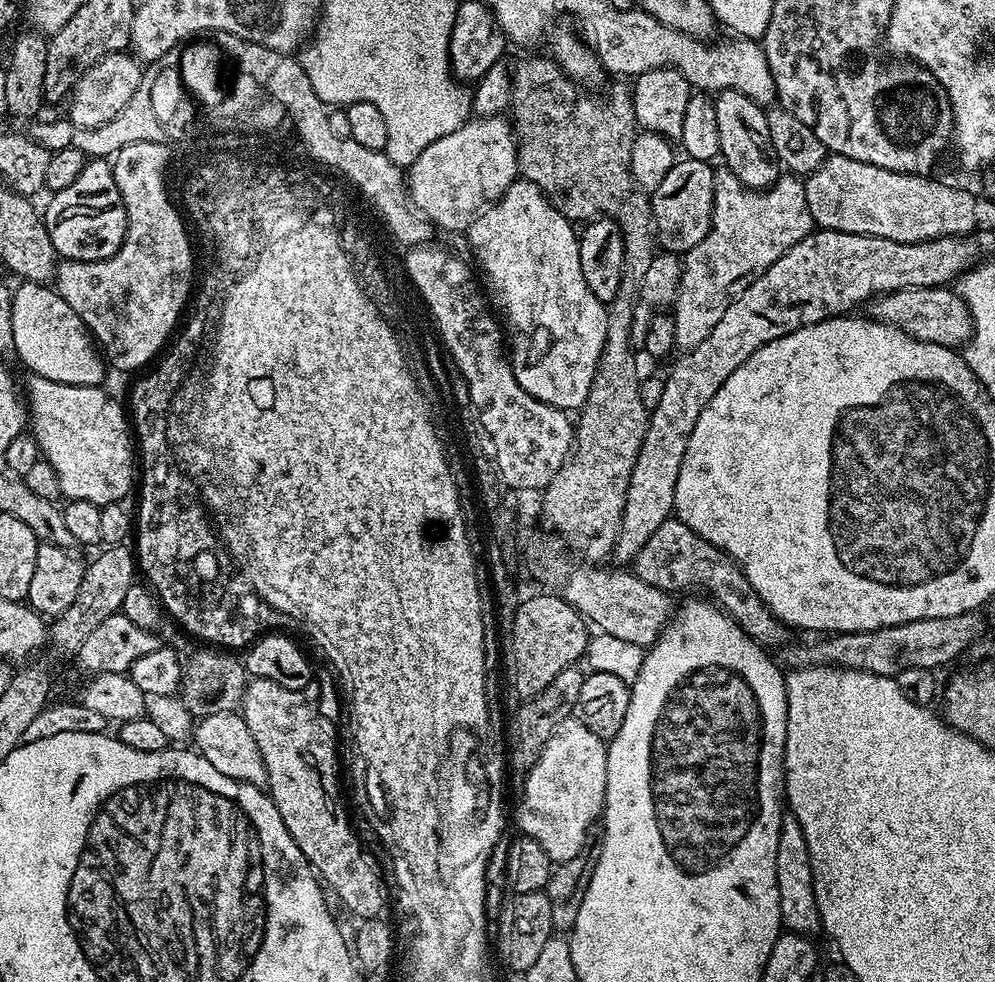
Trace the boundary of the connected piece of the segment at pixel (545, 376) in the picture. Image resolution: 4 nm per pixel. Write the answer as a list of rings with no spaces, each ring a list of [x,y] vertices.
[[[517,178],[499,200],[487,205],[466,229],[468,244],[477,262],[484,267],[488,284],[508,319],[510,363],[518,386],[522,386],[526,394],[565,410],[584,407],[602,346],[606,342],[608,317],[607,307],[590,294],[590,286],[586,286],[586,278],[582,278],[580,242],[577,229],[572,228],[575,228],[573,221],[565,218],[551,204],[538,185]]]

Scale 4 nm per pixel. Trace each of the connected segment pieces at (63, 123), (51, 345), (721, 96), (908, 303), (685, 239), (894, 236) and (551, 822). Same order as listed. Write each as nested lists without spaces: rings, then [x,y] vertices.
[[[145,71],[138,82],[138,90],[134,90],[130,102],[126,102],[126,106],[122,106],[122,110],[118,110],[118,114],[114,114],[114,118],[110,118],[110,122],[102,126],[79,128],[67,118],[60,118],[60,120],[48,120],[45,124],[34,125],[30,129],[30,135],[51,153],[78,150],[86,158],[112,158],[126,146],[134,146],[134,142],[165,143],[168,138],[158,123],[157,116],[154,115],[152,93],[157,80],[157,74]]]
[[[24,282],[19,285],[12,293],[12,313],[14,314],[14,346],[16,347],[15,355],[20,356],[20,360],[29,369],[29,373],[50,378],[54,382],[63,384],[77,384],[78,386],[90,386],[91,388],[103,385],[104,368],[106,361],[98,351],[94,343],[92,333],[70,310],[70,302],[66,302],[60,297],[60,293],[55,287],[49,286],[44,282]]]
[[[734,89],[717,91],[714,99],[718,110],[718,142],[723,163],[747,188],[768,188],[780,179],[782,165],[776,159],[776,151],[770,142],[767,111],[760,103]]]
[[[948,286],[907,288],[897,292],[886,292],[871,301],[871,308],[871,319],[894,326],[922,342],[960,350],[972,337],[971,312],[959,294]]]
[[[677,159],[676,164],[662,178],[662,183],[650,194],[652,213],[656,223],[656,242],[663,251],[673,254],[689,252],[712,225],[714,210],[714,168],[707,160]]]
[[[829,155],[819,170],[805,179],[807,209],[819,229],[840,233],[860,233],[888,238],[891,241],[917,244],[938,237],[971,235],[976,229],[978,208],[975,196],[968,190],[944,184],[916,174],[900,174],[879,163],[858,162],[844,155]]]
[[[575,718],[564,720],[550,734],[536,765],[523,777],[520,829],[546,850],[553,862],[573,860],[590,838],[592,823],[604,810],[608,744]]]

